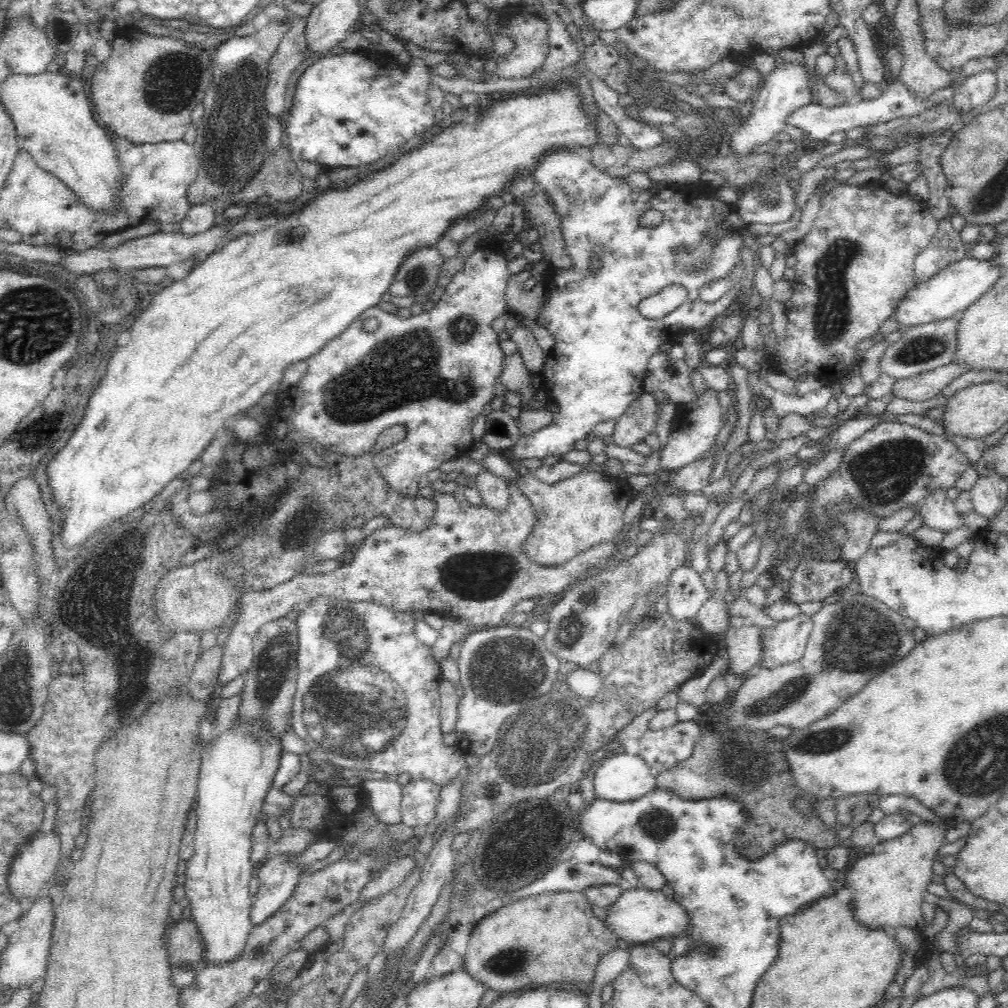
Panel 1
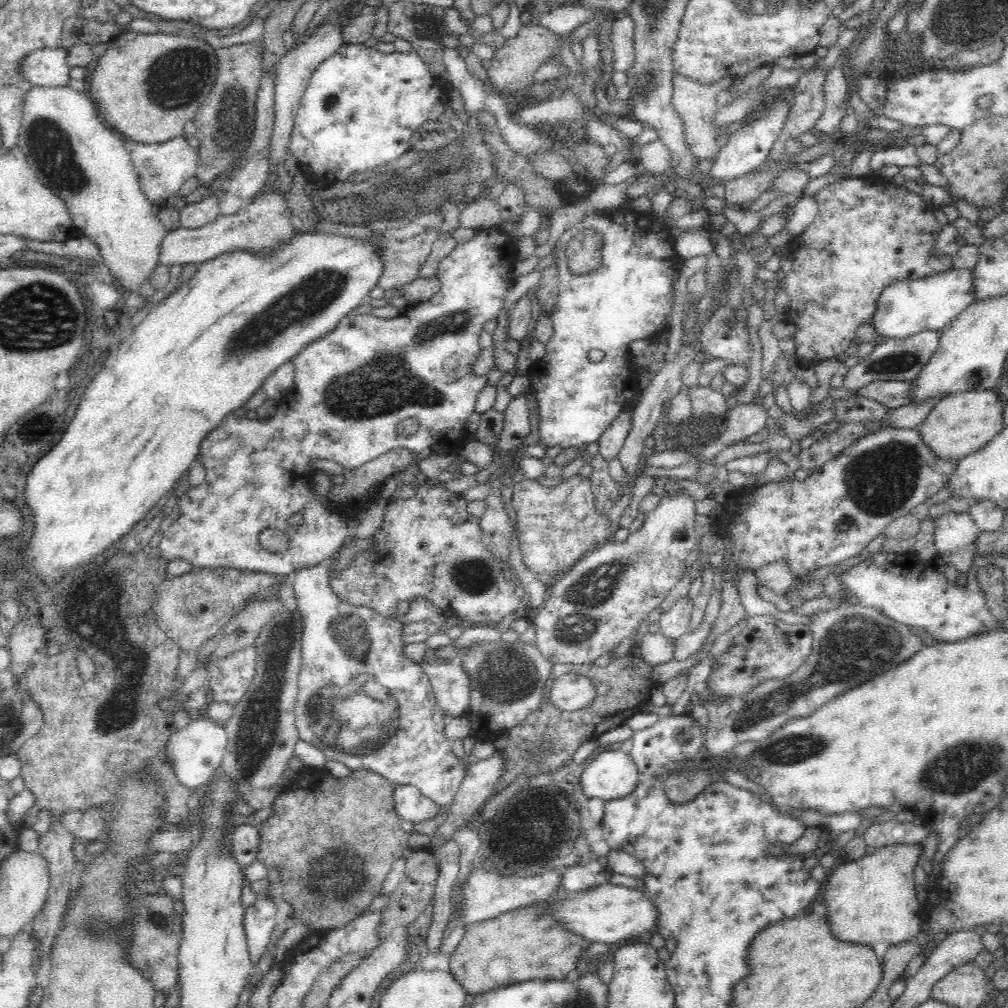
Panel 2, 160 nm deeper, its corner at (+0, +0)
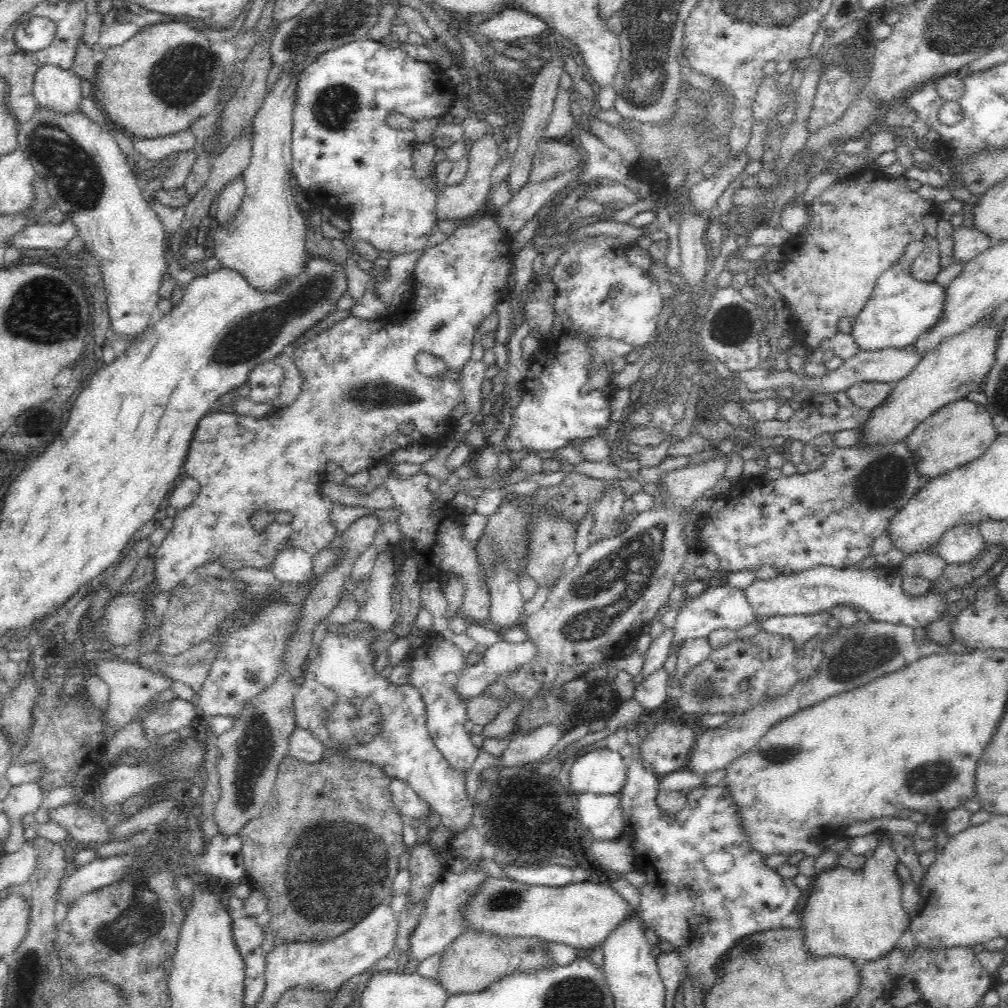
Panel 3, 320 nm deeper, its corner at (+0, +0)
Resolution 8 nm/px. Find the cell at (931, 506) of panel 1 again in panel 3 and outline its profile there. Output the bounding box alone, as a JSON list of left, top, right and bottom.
[936,525,986,565]

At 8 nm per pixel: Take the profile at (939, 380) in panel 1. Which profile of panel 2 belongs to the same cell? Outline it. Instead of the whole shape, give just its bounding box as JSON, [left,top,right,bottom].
[855,381,910,409]

